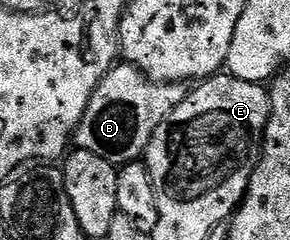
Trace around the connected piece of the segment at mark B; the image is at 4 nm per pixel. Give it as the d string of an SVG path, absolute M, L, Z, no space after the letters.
M115 64L96 87L74 130L73 144L84 151L100 155L115 167L137 162L145 154L160 123L166 121L166 116L181 105L187 95L187 90L181 84L164 85L145 77L135 65Z

